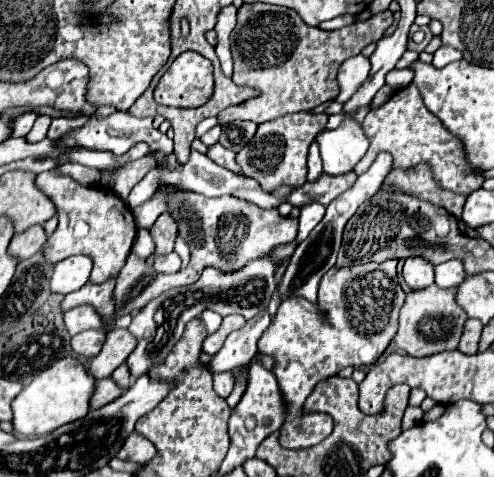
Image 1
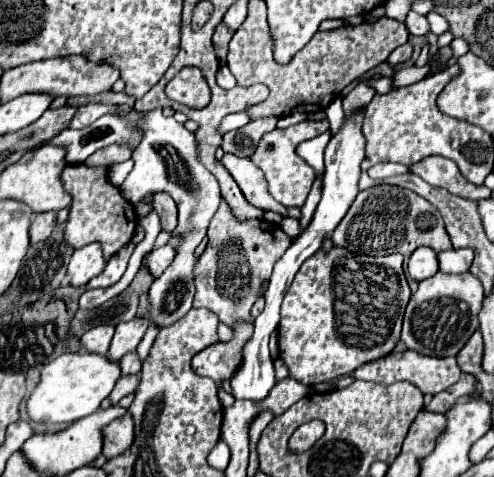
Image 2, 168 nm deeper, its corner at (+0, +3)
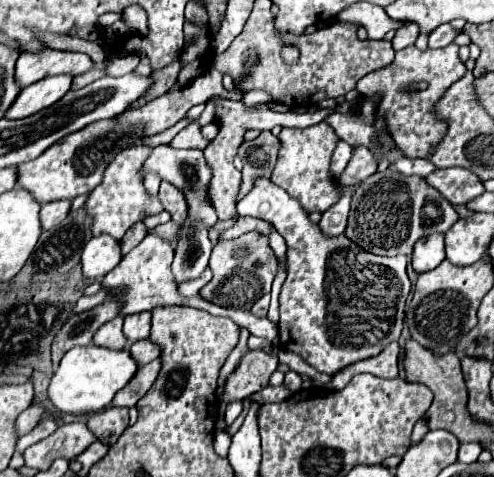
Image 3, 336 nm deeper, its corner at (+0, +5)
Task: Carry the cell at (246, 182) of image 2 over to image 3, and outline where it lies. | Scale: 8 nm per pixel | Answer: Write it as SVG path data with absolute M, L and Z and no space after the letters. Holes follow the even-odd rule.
M257 179L253 191L237 203L239 215L249 215L271 223L279 235L287 241L287 261L289 273L279 295L279 339L281 349L301 355L311 367L321 373L333 375L343 367L355 363L357 359L367 359L379 355L387 343L397 341L403 329L403 309L411 289L407 277L407 259L399 257L379 257L369 251L363 251L345 235L327 237L321 233L319 225L309 219L309 213L303 211L301 203L293 199L287 191L273 185L269 179Z

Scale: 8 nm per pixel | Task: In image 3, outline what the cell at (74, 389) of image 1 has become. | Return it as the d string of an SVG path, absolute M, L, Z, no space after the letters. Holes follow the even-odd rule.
M97 345L73 347L63 355L63 359L51 379L49 399L59 411L73 413L73 415L101 411L111 405L115 393L133 379L137 369L139 369L139 365L127 349L115 351L115 349L107 349L107 347L97 347Z

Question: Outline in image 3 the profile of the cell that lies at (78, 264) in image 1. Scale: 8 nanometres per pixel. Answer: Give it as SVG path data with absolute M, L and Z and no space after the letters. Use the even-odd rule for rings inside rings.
M101 233L97 237L91 237L89 243L83 249L83 275L89 279L101 279L105 277L113 267L119 265L123 259L121 245L117 239L113 239L107 233Z

